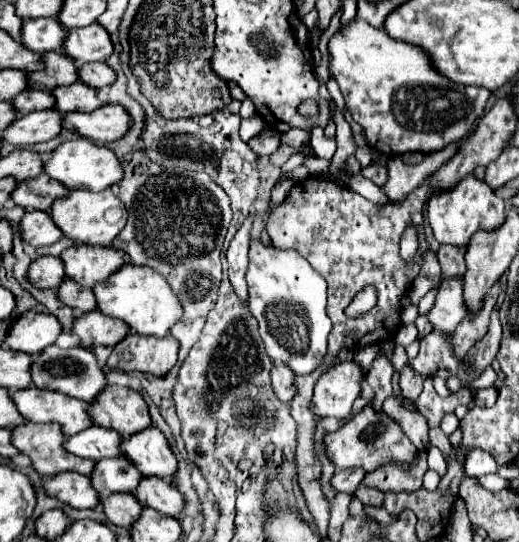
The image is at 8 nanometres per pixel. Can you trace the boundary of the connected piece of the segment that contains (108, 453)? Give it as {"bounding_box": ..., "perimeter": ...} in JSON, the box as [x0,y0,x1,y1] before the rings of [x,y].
{"bounding_box":[63,426,121,458],"perimeter":[[[91,426],[67,438],[63,442],[63,448],[79,458],[87,458],[87,456],[115,458],[121,454],[119,444],[121,444],[121,436],[115,434],[115,430],[103,430],[99,426]]]}

